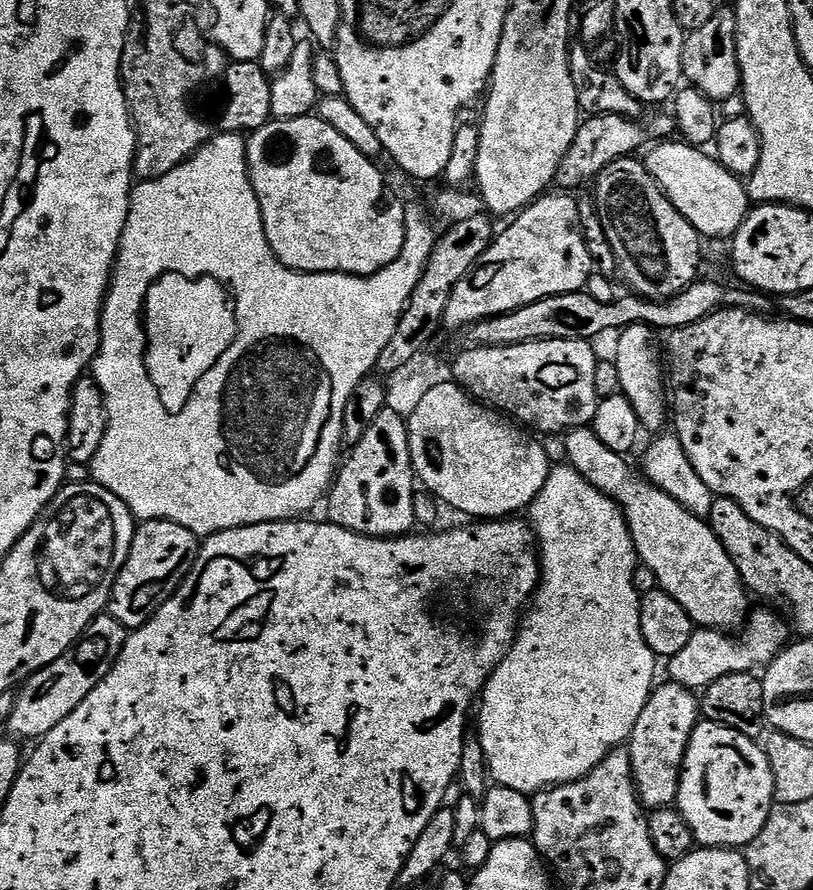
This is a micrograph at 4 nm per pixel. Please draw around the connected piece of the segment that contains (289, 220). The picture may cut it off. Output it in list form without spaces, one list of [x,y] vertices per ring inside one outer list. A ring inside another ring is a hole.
[[[303,116],[302,118],[290,118],[289,120],[269,120],[262,130],[251,133],[247,137],[248,145],[248,177],[252,180],[254,194],[258,198],[258,206],[262,210],[262,226],[266,230],[266,238],[274,250],[274,254],[282,261],[287,268],[296,272],[341,272],[347,276],[369,276],[394,262],[402,254],[404,245],[404,210],[405,201],[400,201],[394,193],[388,189],[384,176],[375,168],[369,157],[363,156],[334,126],[326,126],[319,116]]]

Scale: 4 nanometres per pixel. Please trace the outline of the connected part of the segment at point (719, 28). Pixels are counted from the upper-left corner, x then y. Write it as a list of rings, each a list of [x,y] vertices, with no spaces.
[[[726,6],[698,30],[687,33],[682,54],[683,79],[691,87],[697,88],[706,98],[719,102],[737,95],[740,87],[740,67],[738,66],[738,26],[736,13]]]

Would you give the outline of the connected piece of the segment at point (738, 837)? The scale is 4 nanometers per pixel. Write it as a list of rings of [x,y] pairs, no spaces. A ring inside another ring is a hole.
[[[701,719],[688,743],[675,803],[682,818],[686,818],[686,826],[690,826],[697,845],[743,849],[751,840],[758,838],[762,826],[766,826],[766,818],[772,813],[775,798],[774,774],[763,747],[757,741],[738,734],[738,730]]]

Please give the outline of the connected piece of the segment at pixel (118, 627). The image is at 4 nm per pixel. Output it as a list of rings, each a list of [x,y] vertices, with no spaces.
[[[101,614],[92,619],[87,630],[66,650],[66,654],[62,654],[62,658],[50,662],[50,666],[23,681],[22,687],[15,693],[16,705],[8,719],[7,731],[12,731],[9,733],[21,741],[32,740],[31,742],[50,734],[50,730],[54,730],[62,718],[70,718],[70,714],[74,714],[74,710],[86,702],[86,694],[90,694],[90,690],[94,690],[94,686],[98,686],[98,682],[110,674],[129,635],[130,630],[118,622],[118,618]]]

